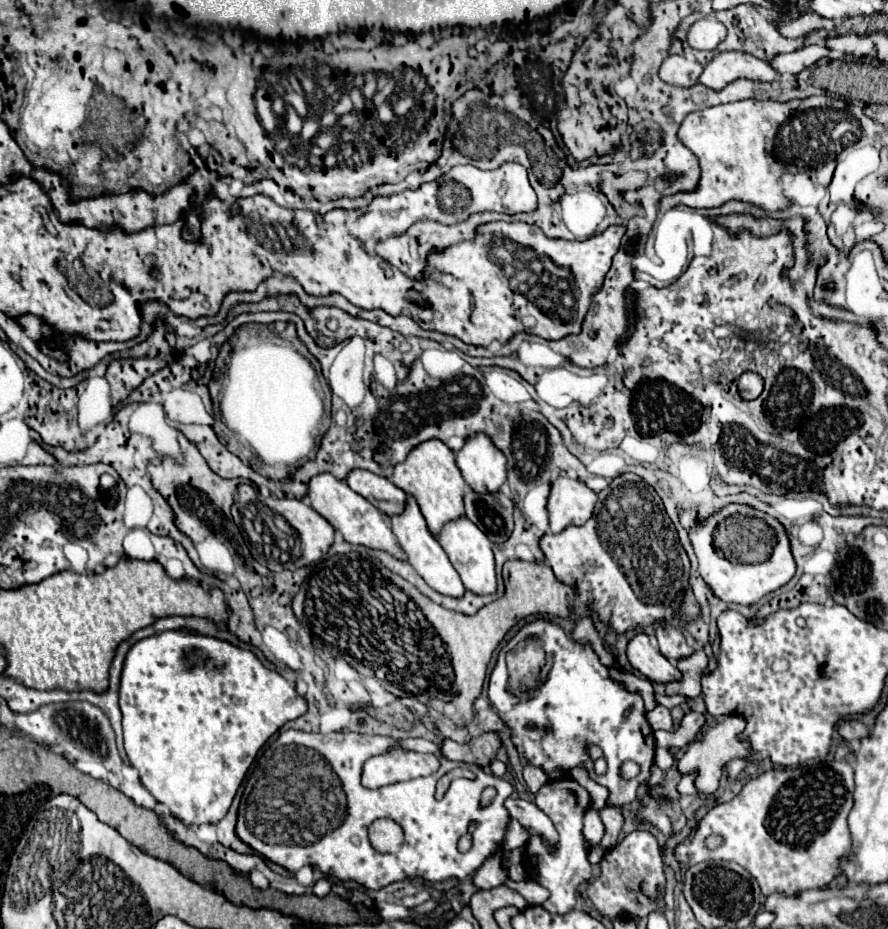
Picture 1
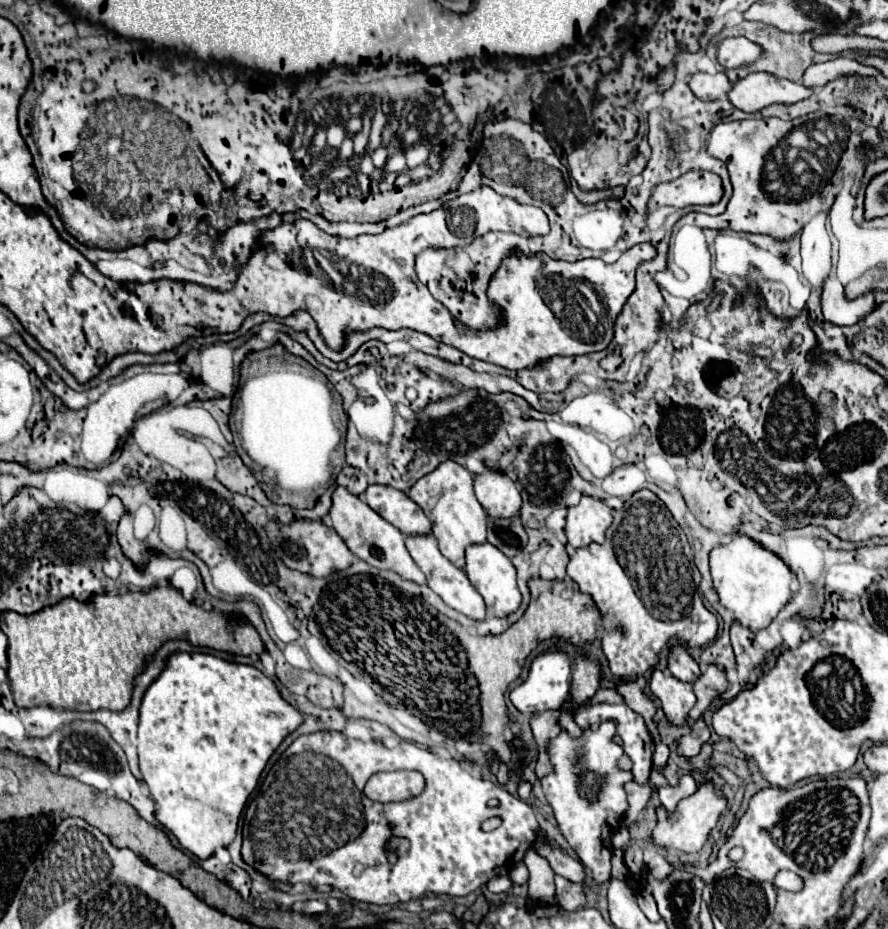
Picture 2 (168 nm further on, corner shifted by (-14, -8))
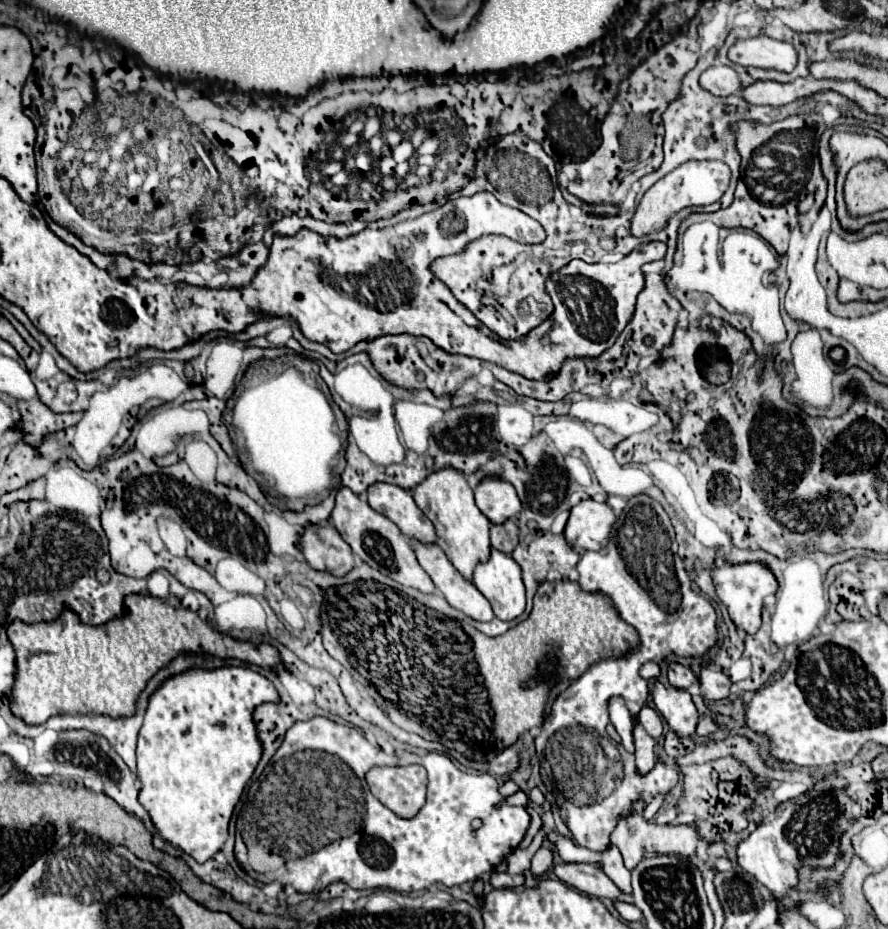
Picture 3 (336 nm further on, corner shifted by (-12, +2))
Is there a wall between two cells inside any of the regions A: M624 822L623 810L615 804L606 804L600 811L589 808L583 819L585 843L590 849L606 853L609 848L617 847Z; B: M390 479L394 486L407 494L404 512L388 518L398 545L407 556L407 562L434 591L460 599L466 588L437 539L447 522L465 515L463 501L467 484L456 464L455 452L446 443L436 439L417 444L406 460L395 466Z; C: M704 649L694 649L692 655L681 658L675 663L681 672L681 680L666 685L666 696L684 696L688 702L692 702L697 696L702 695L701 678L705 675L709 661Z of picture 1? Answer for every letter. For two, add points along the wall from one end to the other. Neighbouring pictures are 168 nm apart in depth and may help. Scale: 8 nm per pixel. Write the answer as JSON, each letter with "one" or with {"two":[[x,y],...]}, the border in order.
{"A":{"two":[[598,811],[597,814],[603,824],[604,832],[596,844],[596,848]]},"B":{"two":[[407,495],[413,498],[425,520],[427,529],[436,537]]},"C":"one"}

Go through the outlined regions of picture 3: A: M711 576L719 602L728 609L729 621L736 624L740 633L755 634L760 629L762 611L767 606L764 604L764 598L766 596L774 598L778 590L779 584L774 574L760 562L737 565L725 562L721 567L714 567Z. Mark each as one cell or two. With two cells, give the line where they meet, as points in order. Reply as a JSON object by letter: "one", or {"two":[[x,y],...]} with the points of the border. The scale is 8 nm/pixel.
{"A":"one"}

